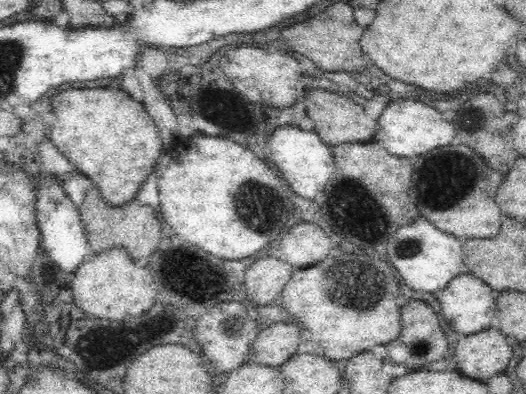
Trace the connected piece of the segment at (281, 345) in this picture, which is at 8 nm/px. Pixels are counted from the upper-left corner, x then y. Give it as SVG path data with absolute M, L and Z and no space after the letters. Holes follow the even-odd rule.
M295 321L288 324L270 324L257 334L256 342L251 344L250 361L256 365L279 367L297 350L300 328ZM296 324L296 326L294 326Z

